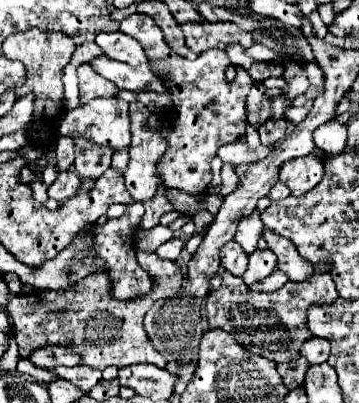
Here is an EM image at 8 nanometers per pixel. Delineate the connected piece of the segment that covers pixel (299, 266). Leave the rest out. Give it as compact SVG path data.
M263 229L263 237L267 241L267 247L277 255L277 267L289 277L289 281L307 281L315 275L331 273L329 261L321 261L321 263L307 261L305 257L299 255L293 241L277 233L271 233L269 229Z

